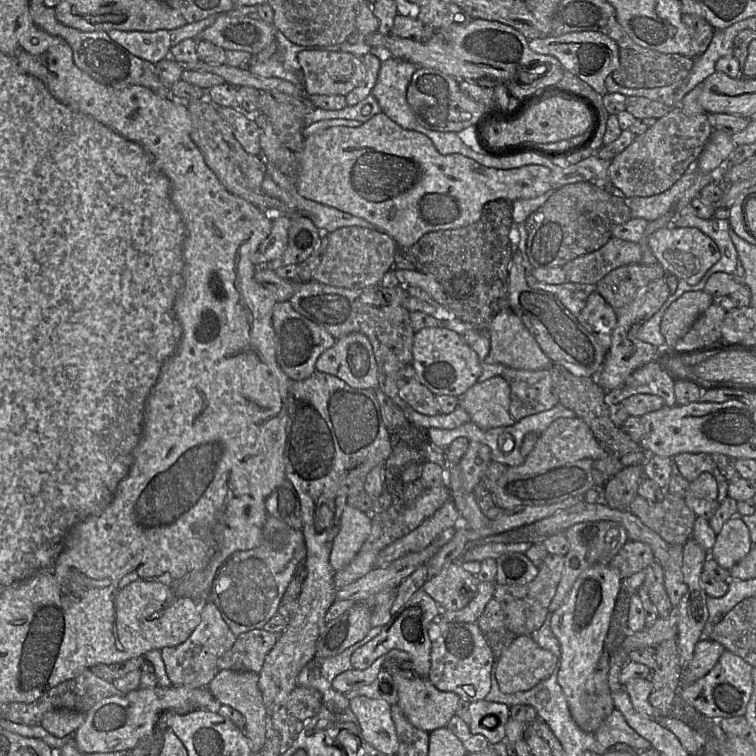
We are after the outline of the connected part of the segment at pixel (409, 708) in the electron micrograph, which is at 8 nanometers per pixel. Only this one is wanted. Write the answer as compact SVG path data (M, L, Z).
M394 671L391 675L397 687L397 705L414 727L428 733L447 728L460 700L456 693L437 689L428 678L406 680Z

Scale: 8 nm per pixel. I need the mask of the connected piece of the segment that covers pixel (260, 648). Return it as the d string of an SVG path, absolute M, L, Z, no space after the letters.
M254 629L237 636L235 643L217 661L219 670L259 673L267 654L277 642L278 634Z

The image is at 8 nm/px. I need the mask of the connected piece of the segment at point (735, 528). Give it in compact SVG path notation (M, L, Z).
M739 517L730 518L716 535L709 555L724 569L730 570L751 550L752 542L747 525Z

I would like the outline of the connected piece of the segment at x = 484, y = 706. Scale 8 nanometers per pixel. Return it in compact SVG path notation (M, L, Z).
M479 700L470 703L470 730L487 738L490 745L506 740L506 724L510 719L510 707L502 703Z

